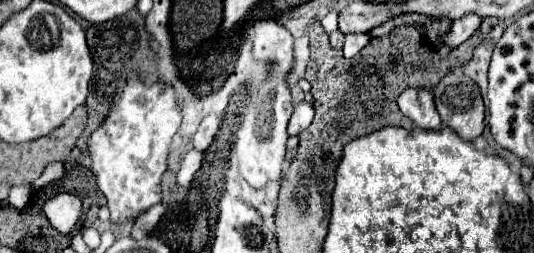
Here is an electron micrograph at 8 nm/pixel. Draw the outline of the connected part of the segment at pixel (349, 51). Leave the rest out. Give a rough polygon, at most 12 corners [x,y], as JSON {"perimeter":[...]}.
{"perimeter":[[347,35],[345,57],[355,57],[369,35]]}

